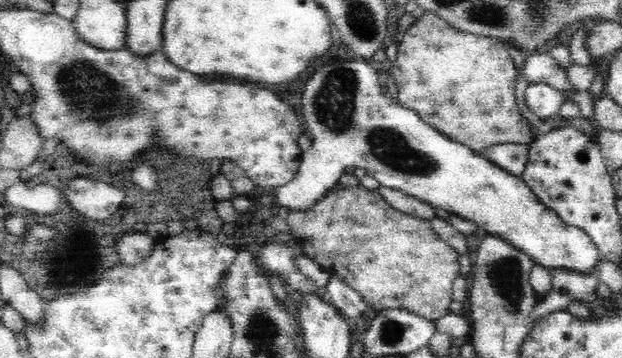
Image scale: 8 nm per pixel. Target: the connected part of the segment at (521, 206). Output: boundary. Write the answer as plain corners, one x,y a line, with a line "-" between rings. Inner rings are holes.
330,61
318,67
307,84
302,87
302,111
307,130
312,135
311,147
300,158
299,168
292,181
276,188
276,201
294,211
310,209
324,197
339,179
346,167
365,169
381,186
398,189
412,195
433,208
448,210
452,214
476,222
478,231
498,235
520,248
534,263
552,268
568,268
589,274
602,260
598,246
578,227
564,223
553,209
546,207
540,198
517,175
494,165
483,155
478,155
458,141
454,141
438,128
430,125
414,109
402,106
399,101
382,93
378,73
371,63
360,61

